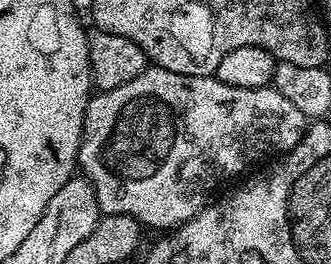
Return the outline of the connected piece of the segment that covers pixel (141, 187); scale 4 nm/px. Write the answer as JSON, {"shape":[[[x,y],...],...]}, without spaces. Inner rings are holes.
{"shape":[[[149,65],[145,67],[142,73],[138,73],[138,77],[134,77],[134,81],[126,81],[126,85],[118,85],[118,89],[93,94],[92,98],[88,100],[86,113],[84,114],[78,167],[84,178],[94,185],[94,193],[98,197],[98,205],[104,215],[128,215],[132,219],[137,219],[145,228],[157,227],[160,233],[164,233],[169,229],[180,227],[186,221],[194,218],[200,210],[208,206],[210,200],[217,194],[215,191],[223,183],[238,178],[243,171],[250,170],[255,163],[260,163],[263,159],[270,158],[271,155],[283,157],[288,152],[294,151],[302,141],[305,130],[306,120],[304,115],[298,113],[296,106],[272,85],[259,87],[258,89],[242,89],[234,85],[226,85],[222,81],[207,75],[170,73],[170,69]]]}

